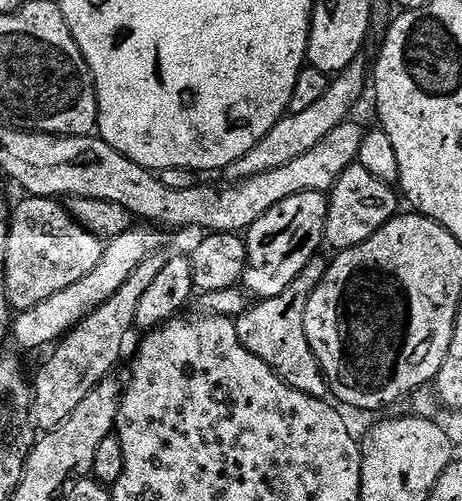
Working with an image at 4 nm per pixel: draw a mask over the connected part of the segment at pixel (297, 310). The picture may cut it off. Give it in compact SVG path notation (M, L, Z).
M325 260L309 261L302 274L281 295L267 301L258 301L255 309L247 308L236 321L238 340L248 352L274 370L291 389L299 389L310 397L320 398L327 396L328 378L308 343L308 335L304 331L304 311L310 292L326 274L326 267Z

